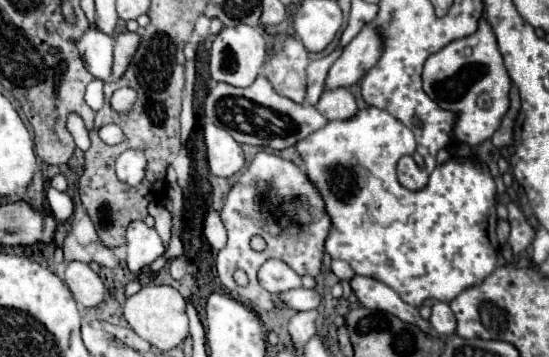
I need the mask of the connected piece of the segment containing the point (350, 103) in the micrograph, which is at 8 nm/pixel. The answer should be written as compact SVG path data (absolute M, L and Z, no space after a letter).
M324 88L324 94L320 96L316 108L328 120L348 120L358 110L356 100L354 100L354 96L350 94L348 88L336 88L336 90Z

